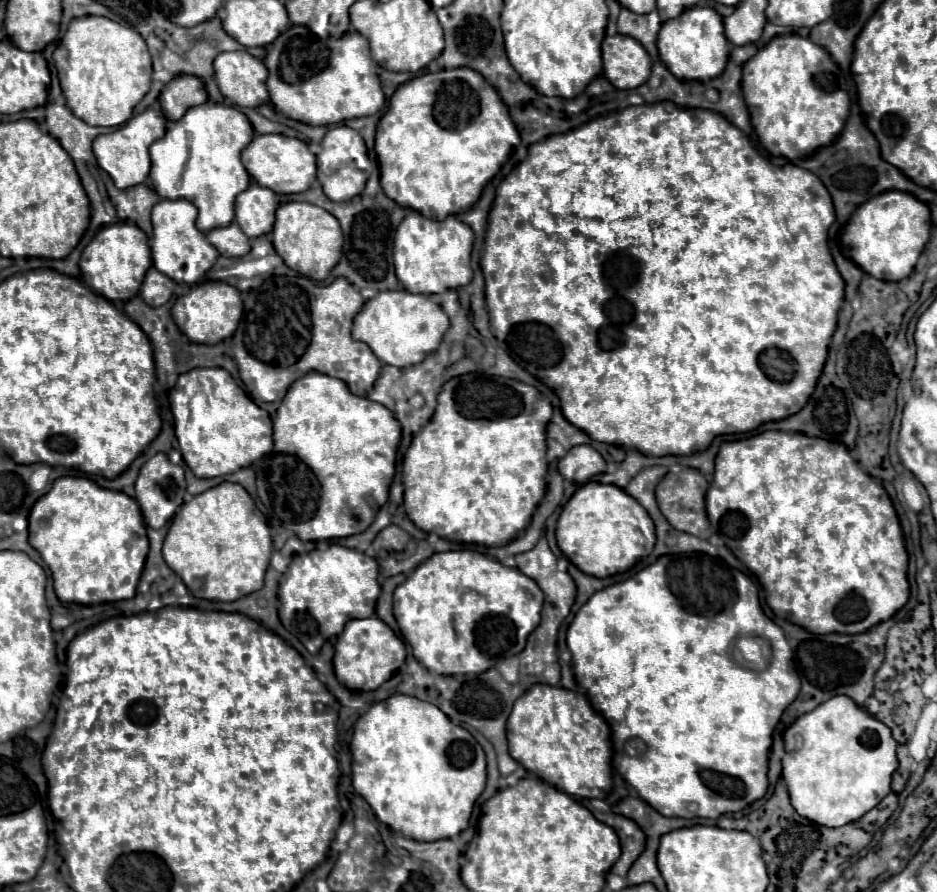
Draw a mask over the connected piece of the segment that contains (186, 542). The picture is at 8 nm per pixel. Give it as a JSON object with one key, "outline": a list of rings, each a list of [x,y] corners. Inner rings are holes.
{"outline":[[[222,482],[194,496],[190,502],[186,502],[172,518],[162,548],[162,556],[166,558],[166,564],[182,578],[186,588],[196,598],[218,600],[218,602],[232,602],[250,592],[258,592],[264,584],[264,572],[268,568],[270,554],[272,554],[272,534],[268,524],[254,506],[250,494],[240,484],[232,484],[232,482]]]}

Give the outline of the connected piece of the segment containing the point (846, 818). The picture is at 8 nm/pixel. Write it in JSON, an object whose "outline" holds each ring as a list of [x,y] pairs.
{"outline":[[[834,696],[816,706],[812,712],[796,718],[796,722],[784,732],[784,750],[786,754],[782,758],[782,779],[788,786],[790,802],[800,816],[820,826],[840,828],[848,822],[854,822],[878,806],[882,798],[892,792],[890,782],[898,768],[896,740],[892,738],[892,730],[870,716],[848,696]]]}

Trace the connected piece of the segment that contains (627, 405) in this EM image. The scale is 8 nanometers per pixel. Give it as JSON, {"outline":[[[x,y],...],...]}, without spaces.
{"outline":[[[674,102],[628,106],[624,110],[594,118],[590,122],[582,124],[580,128],[568,130],[564,134],[554,134],[542,142],[532,144],[528,148],[526,160],[520,162],[496,188],[496,198],[494,198],[492,210],[488,214],[486,246],[484,246],[484,254],[480,260],[484,280],[486,280],[486,306],[488,306],[488,314],[490,314],[490,326],[492,326],[494,336],[498,338],[498,342],[512,356],[512,360],[516,360],[516,364],[520,364],[524,370],[528,370],[532,376],[536,376],[540,382],[544,382],[548,388],[554,390],[556,396],[560,398],[560,408],[562,408],[564,418],[570,424],[574,424],[576,428],[584,430],[592,440],[608,442],[608,444],[616,444],[616,446],[628,446],[628,448],[640,450],[646,456],[668,456],[668,454],[688,456],[694,452],[704,452],[710,446],[710,442],[714,440],[714,436],[750,432],[750,430],[758,428],[762,422],[782,420],[782,418],[788,418],[790,414],[796,414],[800,410],[800,404],[804,406],[808,402],[808,396],[812,394],[816,380],[822,374],[822,368],[824,368],[824,362],[828,356],[828,344],[830,344],[830,338],[836,330],[838,310],[844,300],[844,282],[842,282],[842,276],[836,270],[836,264],[834,264],[830,250],[826,246],[826,232],[832,222],[834,222],[832,198],[830,198],[828,190],[822,186],[818,176],[814,176],[810,170],[804,170],[794,164],[786,164],[782,168],[770,164],[764,156],[760,156],[752,148],[746,134],[740,128],[736,128],[734,124],[730,124],[722,114],[712,112],[712,110],[702,110],[702,108],[678,108]]]}

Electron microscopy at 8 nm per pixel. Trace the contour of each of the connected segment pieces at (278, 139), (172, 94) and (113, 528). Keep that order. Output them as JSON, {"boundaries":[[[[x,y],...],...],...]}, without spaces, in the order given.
{"boundaries":[[[[256,134],[254,140],[242,150],[242,164],[260,186],[274,190],[276,194],[304,192],[316,178],[316,158],[308,146],[298,138],[282,134]]],[[[176,76],[160,94],[160,106],[168,120],[178,120],[188,108],[204,102],[208,102],[208,94],[202,80],[196,76]]],[[[62,476],[54,480],[52,488],[32,506],[28,528],[30,528],[30,544],[40,552],[42,560],[52,570],[54,590],[60,602],[102,604],[134,596],[148,554],[146,524],[134,498],[126,496],[124,492],[102,488],[90,478]]]]}

